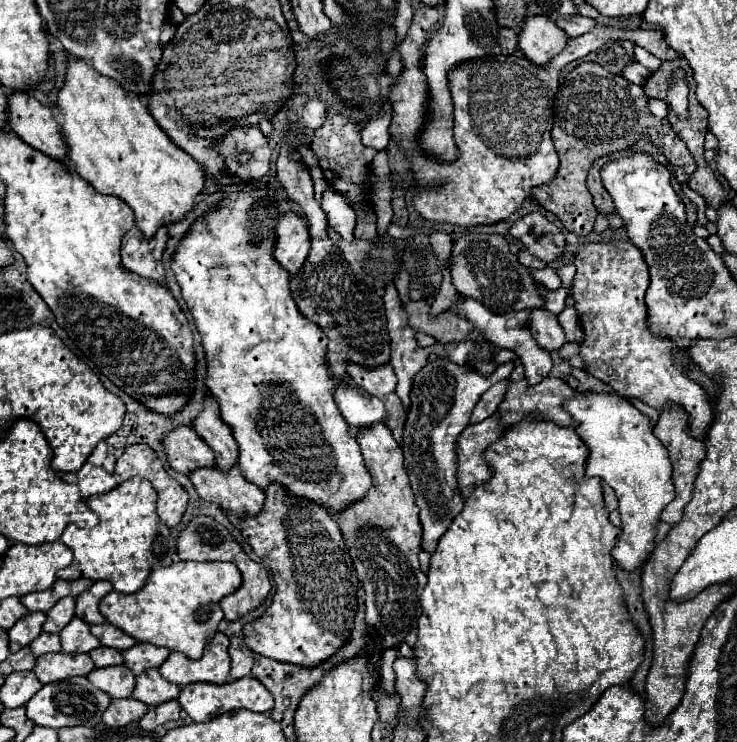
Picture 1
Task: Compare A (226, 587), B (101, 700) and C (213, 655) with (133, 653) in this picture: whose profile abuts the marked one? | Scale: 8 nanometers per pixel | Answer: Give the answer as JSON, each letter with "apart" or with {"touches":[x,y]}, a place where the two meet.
{"A":{"touches":[155,644]},"B":"apart","C":{"touches":[164,659]}}

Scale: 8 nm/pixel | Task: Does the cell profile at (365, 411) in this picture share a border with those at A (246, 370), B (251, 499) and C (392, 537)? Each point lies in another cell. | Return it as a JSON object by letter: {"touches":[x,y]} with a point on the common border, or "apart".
{"A":{"touches":[339,409]},"B":"apart","C":{"touches":[369,426]}}

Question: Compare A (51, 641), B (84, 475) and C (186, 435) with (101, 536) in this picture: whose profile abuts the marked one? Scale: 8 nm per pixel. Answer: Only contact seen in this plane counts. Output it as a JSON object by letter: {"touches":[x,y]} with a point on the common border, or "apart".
{"A":"apart","B":{"touches":[103,493]},"C":"apart"}

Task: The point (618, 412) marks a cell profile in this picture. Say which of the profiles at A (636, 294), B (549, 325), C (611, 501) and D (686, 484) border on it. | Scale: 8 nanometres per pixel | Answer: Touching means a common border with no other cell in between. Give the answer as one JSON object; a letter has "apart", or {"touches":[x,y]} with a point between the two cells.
{"A":{"touches":[621,396]},"B":"apart","C":{"touches":[613,491]},"D":{"touches":[671,467]}}

